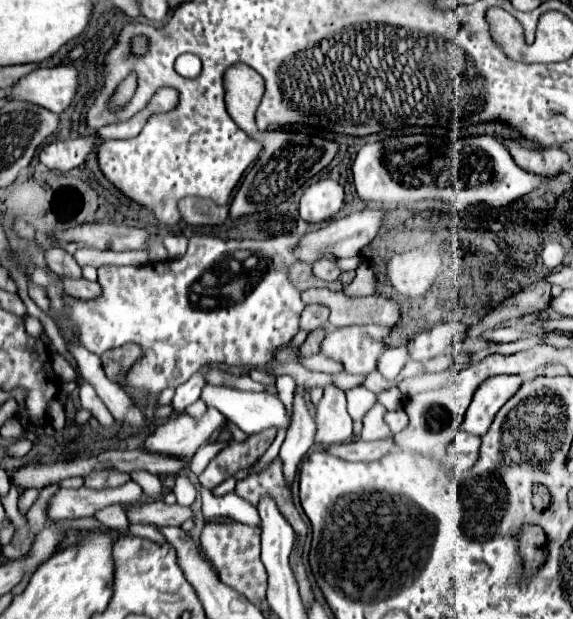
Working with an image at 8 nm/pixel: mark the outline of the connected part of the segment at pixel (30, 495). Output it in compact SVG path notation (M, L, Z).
M34 488L24 490L24 496L22 496L22 498L20 498L20 502L18 502L20 510L26 514L26 512L28 512L28 508L36 502L36 498L38 498L38 490L34 490Z

